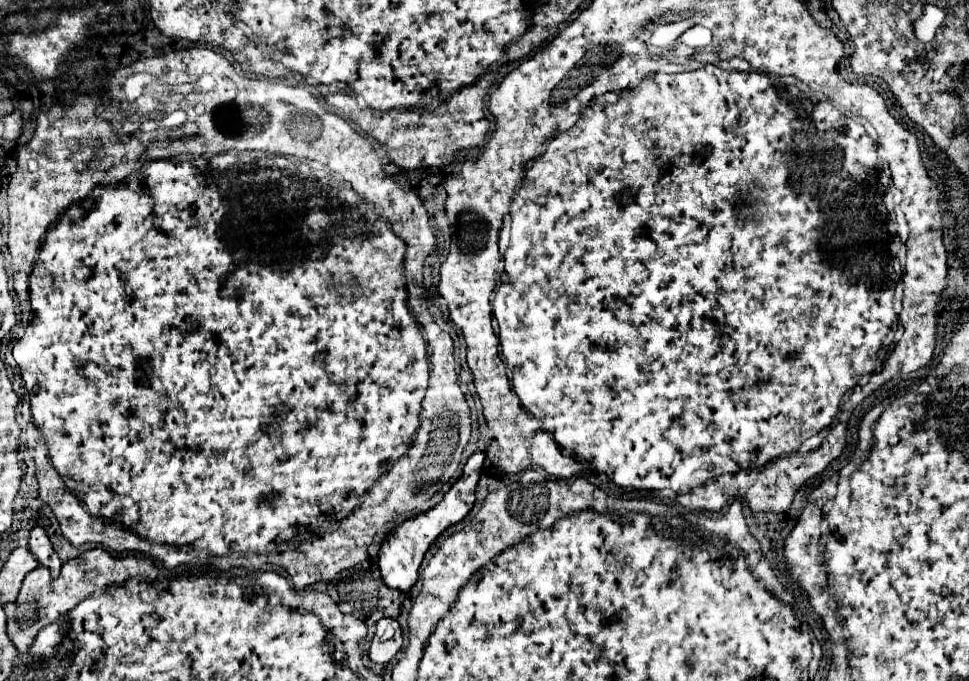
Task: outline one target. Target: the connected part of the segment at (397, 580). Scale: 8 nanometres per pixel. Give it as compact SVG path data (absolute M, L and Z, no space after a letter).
M475 452L469 462L465 464L463 468L463 474L459 480L455 480L455 484L449 488L449 492L445 494L445 498L435 506L431 508L429 512L425 514L419 514L415 516L415 520L405 520L401 522L397 528L391 530L391 534L385 538L385 542L381 544L381 550L377 554L377 566L379 566L379 572L381 572L381 578L383 582L389 586L389 588L395 588L395 590L401 590L401 592L409 592L413 588L413 584L417 582L417 576L419 576L419 566L421 566L421 560L425 556L425 552L429 550L429 546L433 544L433 540L442 534L449 528L461 522L473 508L473 502L475 502L475 486L479 482L479 472L481 472L481 466L483 466L483 460L485 460L485 452Z

